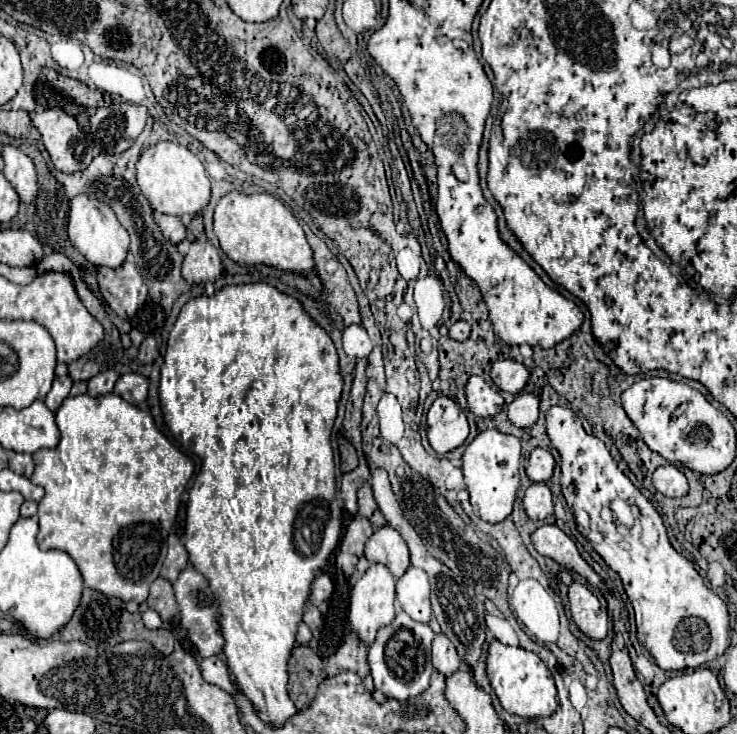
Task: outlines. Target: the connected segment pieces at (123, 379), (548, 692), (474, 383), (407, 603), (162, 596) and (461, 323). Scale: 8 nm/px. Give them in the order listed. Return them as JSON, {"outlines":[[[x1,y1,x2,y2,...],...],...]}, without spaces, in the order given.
{"outlines":[[[132,372,124,374,118,378,114,386,114,394,118,394,120,398,124,398,126,402,134,406,144,406,146,394,148,394,148,378,140,374,132,374]],[[494,640,488,648,488,660,486,660,486,672,492,684,492,690,496,692,502,708,510,714,516,714,520,718,542,718,552,716,558,708,558,696,556,686,550,670,546,664,534,654,524,648,506,646,498,640]],[[470,376,466,382,466,390,470,390,466,396,468,406,476,416,494,416,504,404,502,396,494,388,490,388,482,376]],[[410,566,406,574,396,582,396,600,412,620,428,624,432,618,432,610,426,572]],[[156,578,150,584,150,596,148,596,148,606,152,610,156,610,160,614,160,618,164,622,172,620,178,614,178,606,176,606,176,598,174,598,174,590,172,584,164,578]],[[458,320,458,322,454,322,454,324,450,326,448,336,450,336,452,340,458,340,458,342,468,340,468,336,470,336,470,324,468,324,466,320]]]}

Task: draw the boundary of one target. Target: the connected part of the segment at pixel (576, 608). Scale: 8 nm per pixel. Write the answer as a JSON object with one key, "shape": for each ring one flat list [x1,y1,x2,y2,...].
{"shape":[[572,582,568,588,568,600,570,600,572,620,580,630,592,640,606,638,608,618,602,612,598,598,584,584]]}

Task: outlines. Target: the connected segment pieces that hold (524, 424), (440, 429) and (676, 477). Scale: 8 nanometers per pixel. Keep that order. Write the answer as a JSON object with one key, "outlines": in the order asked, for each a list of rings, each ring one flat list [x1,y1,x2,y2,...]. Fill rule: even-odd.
{"outlines":[[[516,394,508,406,508,420,518,428,530,428,538,420,538,398,534,394]],[[446,396,434,400,426,416,428,442,438,454,446,454,464,444,468,438,468,420,464,410]],[[672,464,668,466,660,466,654,470,654,488,670,498,682,498,688,494,688,482,686,476]]]}

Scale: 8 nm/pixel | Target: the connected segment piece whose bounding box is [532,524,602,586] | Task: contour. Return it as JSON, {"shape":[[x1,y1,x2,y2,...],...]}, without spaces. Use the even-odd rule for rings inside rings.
{"shape":[[544,524,540,526,534,534,532,534,532,542,534,548,538,550,538,554,548,556,552,560,556,560,560,566,578,572,580,576,584,576,592,586,600,584,600,576,594,572,594,568,580,556,576,544,554,524]]}

